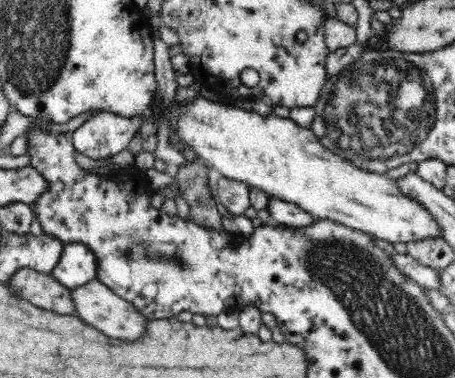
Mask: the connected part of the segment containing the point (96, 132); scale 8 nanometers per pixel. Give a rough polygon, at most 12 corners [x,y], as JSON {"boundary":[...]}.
{"boundary":[[99,111],[69,135],[79,153],[107,159],[127,149],[141,116]]}

